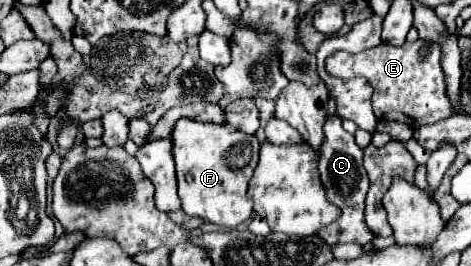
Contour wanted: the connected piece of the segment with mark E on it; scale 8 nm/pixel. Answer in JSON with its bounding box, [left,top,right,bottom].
[349,39,453,129]

